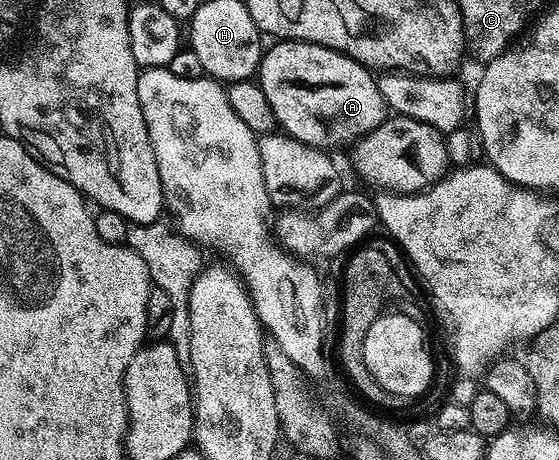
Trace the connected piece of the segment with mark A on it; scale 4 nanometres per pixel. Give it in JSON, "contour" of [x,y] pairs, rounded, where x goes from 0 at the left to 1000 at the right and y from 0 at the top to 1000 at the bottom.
{"contour":[[[499,87],[485,98],[469,115],[469,141],[462,146],[458,174],[487,235],[496,276],[510,293],[544,309],[553,322],[592,326],[617,313],[631,315],[692,261],[692,226],[676,193],[671,159],[655,141],[614,113],[571,96],[547,96],[540,87]]]}

